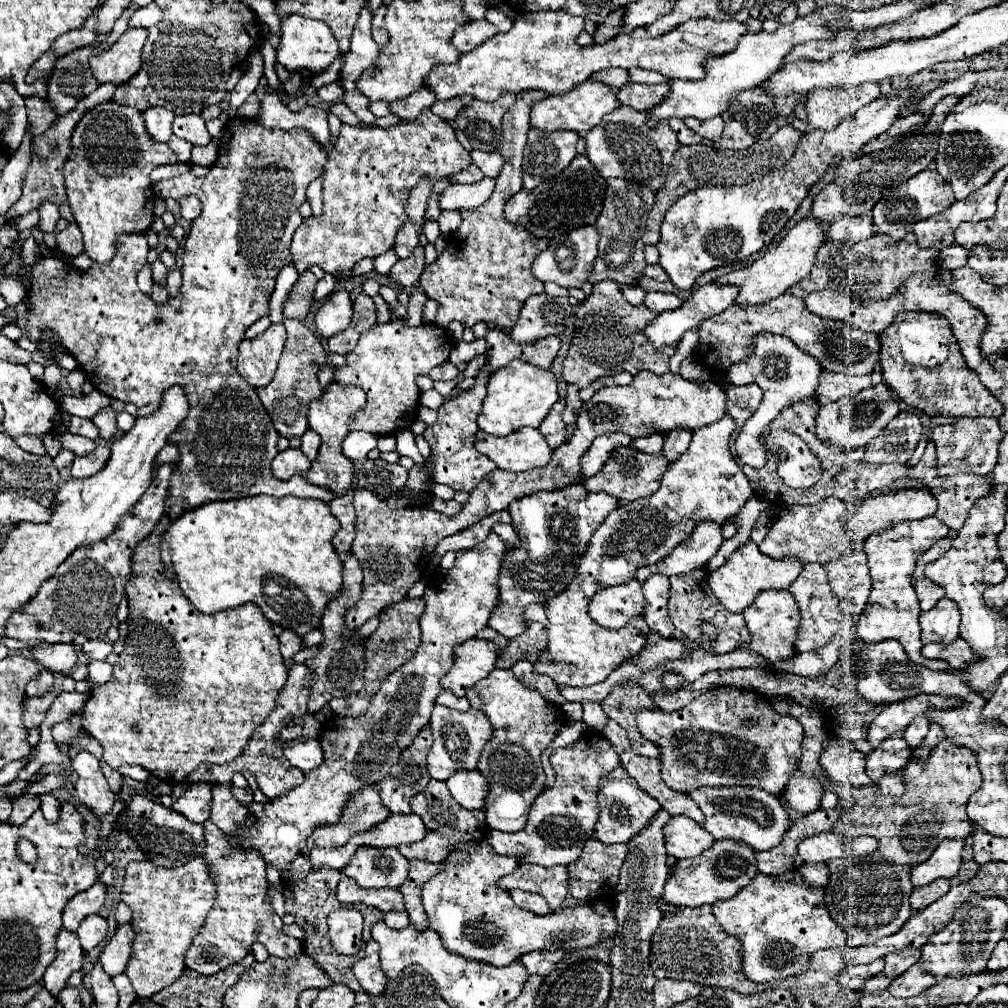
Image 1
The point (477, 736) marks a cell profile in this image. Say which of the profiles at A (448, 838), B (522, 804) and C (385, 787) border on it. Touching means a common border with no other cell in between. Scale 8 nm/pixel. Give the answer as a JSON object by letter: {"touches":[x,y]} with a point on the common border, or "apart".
{"A":{"touches":[438,779]},"B":{"touches":[492,733]},"C":{"touches":[428,751]}}

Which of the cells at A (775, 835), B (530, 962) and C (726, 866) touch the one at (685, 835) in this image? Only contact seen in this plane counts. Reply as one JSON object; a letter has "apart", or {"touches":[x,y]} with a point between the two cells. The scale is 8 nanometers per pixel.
{"A":{"touches":[708,832]},"B":"apart","C":{"touches":[697,855]}}

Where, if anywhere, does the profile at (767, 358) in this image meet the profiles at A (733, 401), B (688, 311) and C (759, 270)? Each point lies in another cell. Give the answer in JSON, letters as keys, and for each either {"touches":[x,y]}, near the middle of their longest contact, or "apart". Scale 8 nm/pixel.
{"A":{"touches":[754,411]},"B":"apart","C":"apart"}

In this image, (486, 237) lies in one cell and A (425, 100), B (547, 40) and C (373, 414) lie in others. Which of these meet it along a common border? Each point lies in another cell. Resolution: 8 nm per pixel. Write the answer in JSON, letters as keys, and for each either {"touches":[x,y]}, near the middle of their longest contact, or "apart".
{"A":"apart","B":{"touches":[533,89]},"C":{"touches":[439,326]}}

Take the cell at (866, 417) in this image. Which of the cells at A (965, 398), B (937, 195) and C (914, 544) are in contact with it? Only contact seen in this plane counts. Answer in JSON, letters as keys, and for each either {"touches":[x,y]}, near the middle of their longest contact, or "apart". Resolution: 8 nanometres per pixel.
{"A":{"touches":[891,389]},"B":"apart","C":"apart"}

